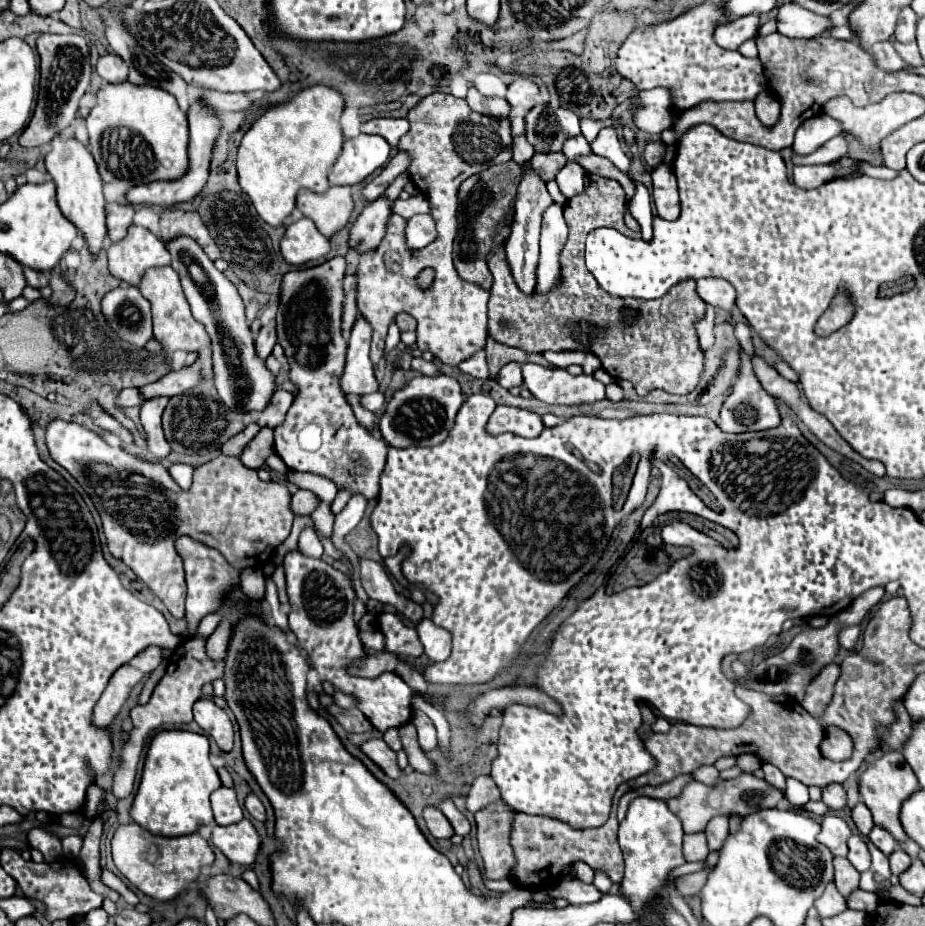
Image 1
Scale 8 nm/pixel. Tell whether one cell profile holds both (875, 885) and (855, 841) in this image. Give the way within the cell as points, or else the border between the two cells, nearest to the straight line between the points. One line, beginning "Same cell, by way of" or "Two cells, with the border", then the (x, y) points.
Two cells, with the border (861, 873), (866, 872), (866, 870), (868, 870), (868, 868), (870, 868), (871, 866), (871, 854), (867, 845), (868, 840)

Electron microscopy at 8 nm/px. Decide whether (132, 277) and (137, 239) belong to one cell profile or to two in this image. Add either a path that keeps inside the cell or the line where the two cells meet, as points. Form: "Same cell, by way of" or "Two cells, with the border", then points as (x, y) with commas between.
Same cell, by way of (126, 252)

